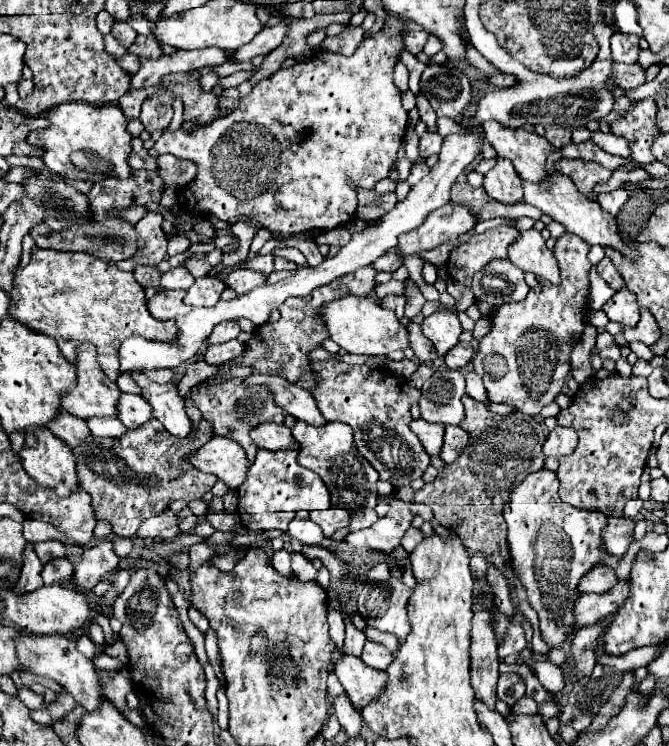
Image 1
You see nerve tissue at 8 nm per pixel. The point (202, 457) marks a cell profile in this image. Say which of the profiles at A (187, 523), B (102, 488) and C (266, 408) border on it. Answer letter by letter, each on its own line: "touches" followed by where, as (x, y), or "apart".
A: apart
B: touches (202, 471)
C: touches (229, 438)

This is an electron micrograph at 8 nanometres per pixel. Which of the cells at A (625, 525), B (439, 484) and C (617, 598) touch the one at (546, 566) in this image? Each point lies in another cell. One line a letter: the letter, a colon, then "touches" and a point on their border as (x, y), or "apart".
A: touches (600, 535)
B: touches (506, 503)
C: touches (573, 612)

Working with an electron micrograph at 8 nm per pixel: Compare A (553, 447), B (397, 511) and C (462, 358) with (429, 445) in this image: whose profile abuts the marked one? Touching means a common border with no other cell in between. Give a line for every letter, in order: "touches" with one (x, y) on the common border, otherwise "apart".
A: apart
B: apart
C: apart

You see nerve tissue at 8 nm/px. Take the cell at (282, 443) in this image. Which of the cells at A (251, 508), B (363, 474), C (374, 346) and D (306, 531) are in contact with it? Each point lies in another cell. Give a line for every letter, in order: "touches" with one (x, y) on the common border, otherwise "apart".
A: touches (276, 450)
B: touches (295, 439)
C: apart
D: apart

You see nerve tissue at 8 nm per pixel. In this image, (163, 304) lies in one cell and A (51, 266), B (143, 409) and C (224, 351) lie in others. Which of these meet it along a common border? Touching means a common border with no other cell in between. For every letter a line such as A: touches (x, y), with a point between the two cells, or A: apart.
A: touches (156, 317)
B: apart
C: apart

